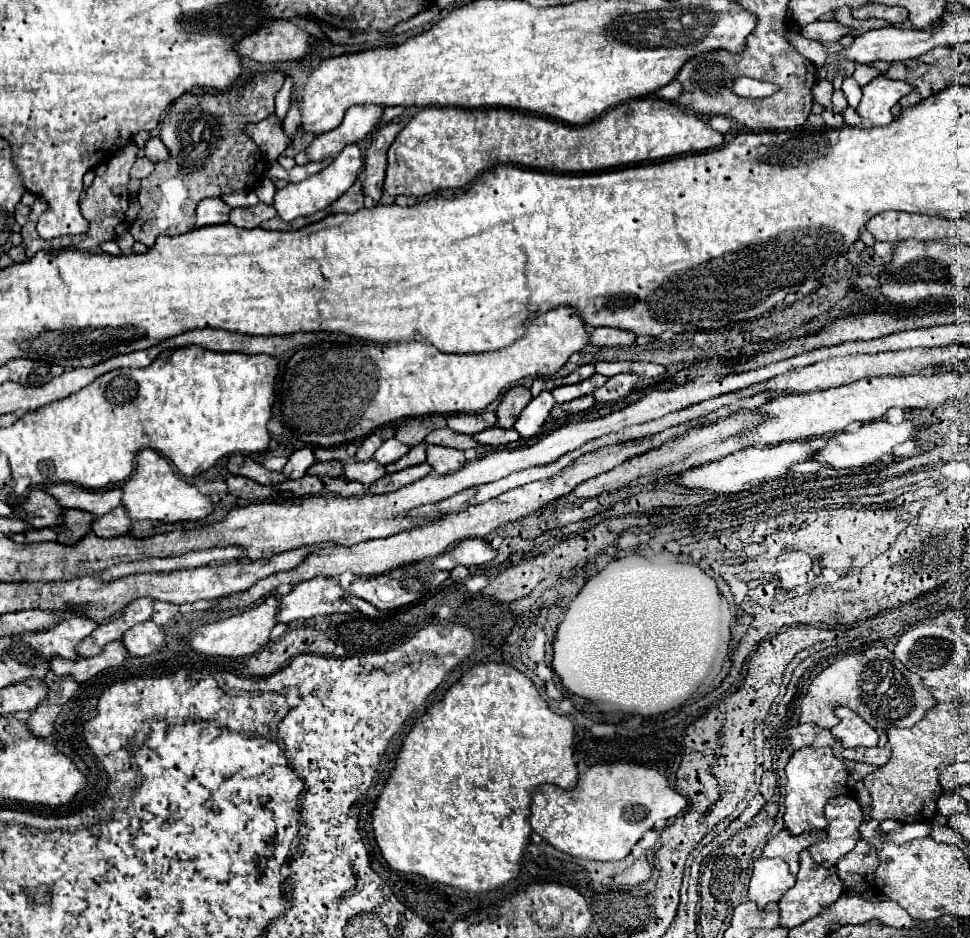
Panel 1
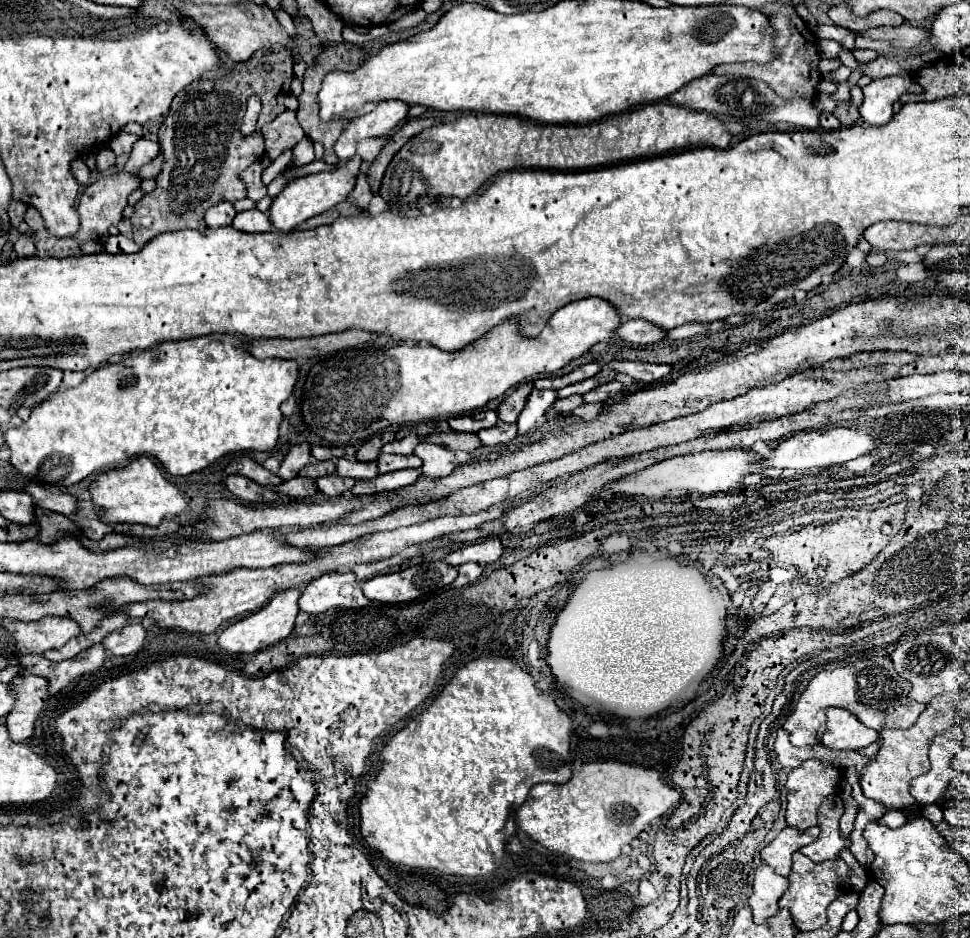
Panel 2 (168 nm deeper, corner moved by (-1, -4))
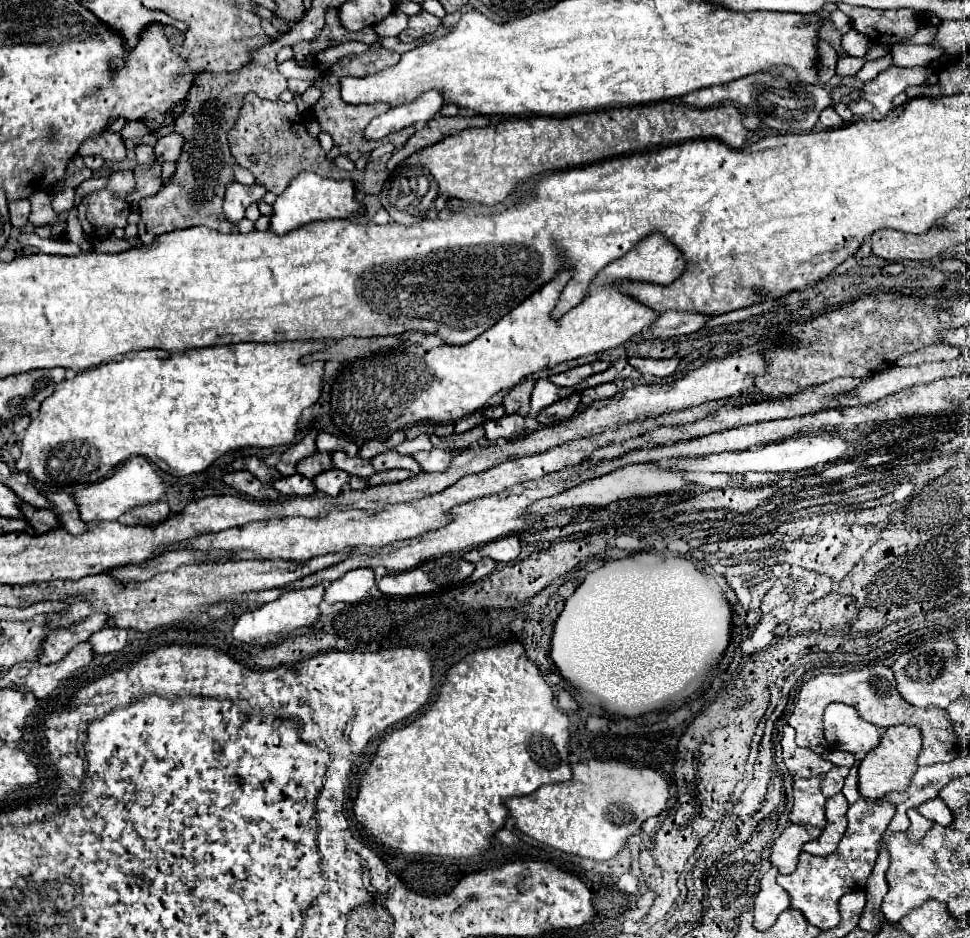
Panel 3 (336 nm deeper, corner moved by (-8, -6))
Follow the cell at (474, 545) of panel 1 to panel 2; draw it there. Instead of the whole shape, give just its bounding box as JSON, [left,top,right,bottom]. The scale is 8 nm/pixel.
[445,537,503,567]

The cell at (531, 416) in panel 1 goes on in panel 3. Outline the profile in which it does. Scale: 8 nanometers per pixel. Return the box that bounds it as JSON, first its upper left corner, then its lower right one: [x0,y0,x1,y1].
[530,379,574,417]

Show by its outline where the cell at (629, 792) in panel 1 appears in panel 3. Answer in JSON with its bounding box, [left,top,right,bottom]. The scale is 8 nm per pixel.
[508,759,670,861]

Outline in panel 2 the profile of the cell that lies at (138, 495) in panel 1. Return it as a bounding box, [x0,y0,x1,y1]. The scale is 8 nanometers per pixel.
[89,455,187,525]

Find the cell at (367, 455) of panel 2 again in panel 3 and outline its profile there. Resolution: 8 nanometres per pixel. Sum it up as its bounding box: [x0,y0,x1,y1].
[360,441,390,459]

